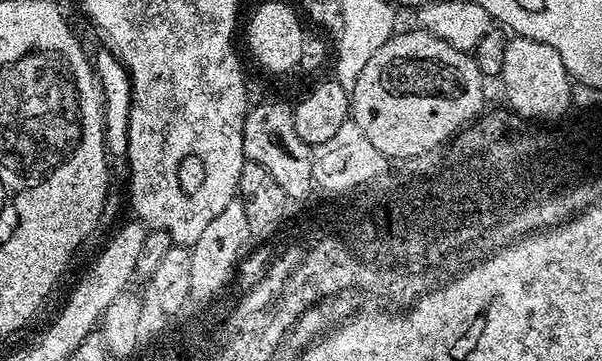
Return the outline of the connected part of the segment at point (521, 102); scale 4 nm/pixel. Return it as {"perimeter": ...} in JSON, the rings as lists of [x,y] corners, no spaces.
{"perimeter":[[[518,36],[512,37],[507,47],[507,84],[504,88],[506,105],[512,111],[529,114],[543,124],[562,119],[567,114],[566,110],[571,110],[573,106],[573,79],[568,74],[565,60],[561,60],[557,48],[549,48],[549,44]]]}

